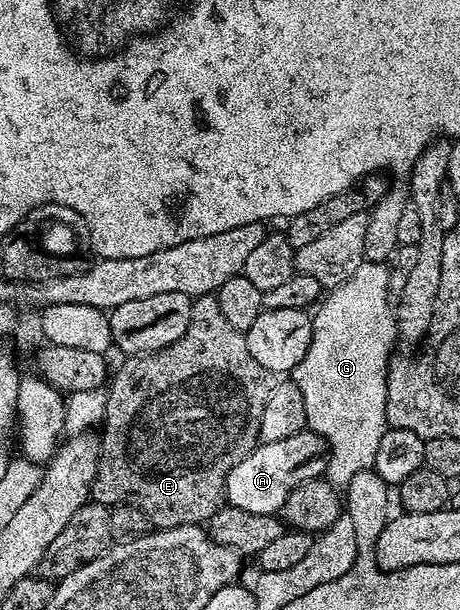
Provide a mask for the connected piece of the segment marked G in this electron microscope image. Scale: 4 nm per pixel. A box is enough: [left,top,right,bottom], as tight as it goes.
[290,259,398,487]

